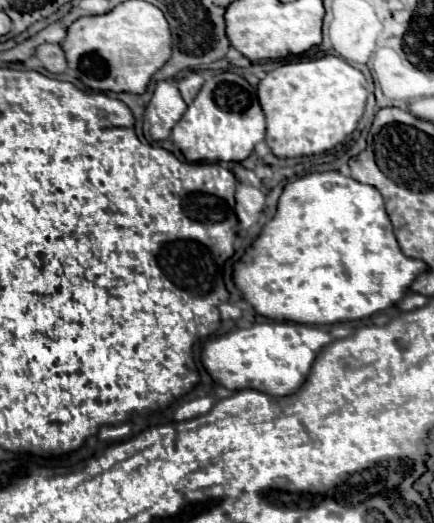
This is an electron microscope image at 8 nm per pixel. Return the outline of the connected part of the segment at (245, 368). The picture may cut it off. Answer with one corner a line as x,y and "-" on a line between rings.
292,322
255,323
246,329
234,329
202,343
202,365
208,375
226,389
256,389
274,397
294,393
312,367
316,353
332,343
326,328

